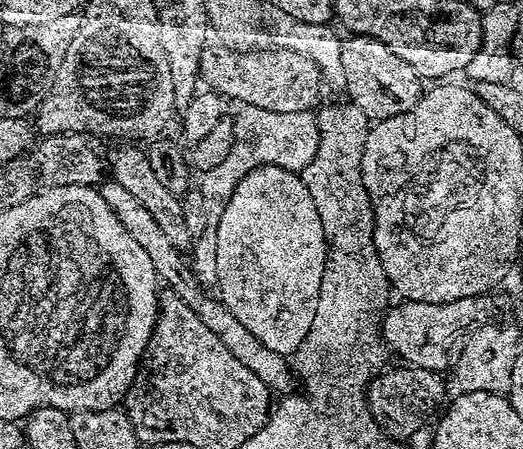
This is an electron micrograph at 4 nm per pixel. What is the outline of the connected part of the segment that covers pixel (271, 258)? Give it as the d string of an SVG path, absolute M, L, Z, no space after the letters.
M262 166L249 171L234 189L218 222L217 245L219 300L266 348L285 357L299 352L314 325L322 273L328 260L322 217L318 217L314 197L310 197L303 178L281 167Z

